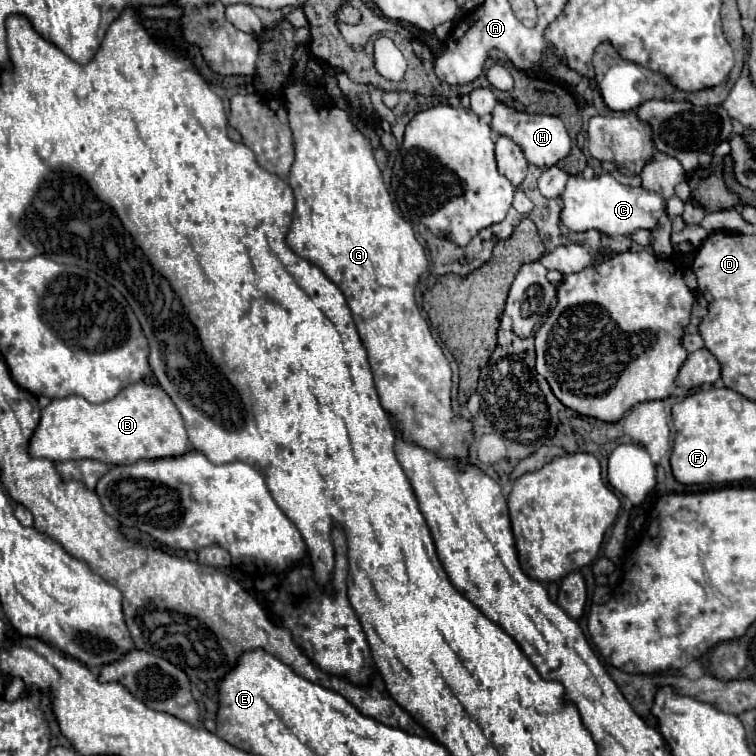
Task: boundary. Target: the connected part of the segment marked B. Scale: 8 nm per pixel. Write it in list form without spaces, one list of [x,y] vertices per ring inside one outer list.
[[[136,382],[104,404],[90,404],[82,396],[50,400],[30,438],[28,454],[50,462],[92,458],[116,466],[132,464],[142,458],[180,456],[188,448],[190,442],[184,420],[170,396],[156,384]]]

